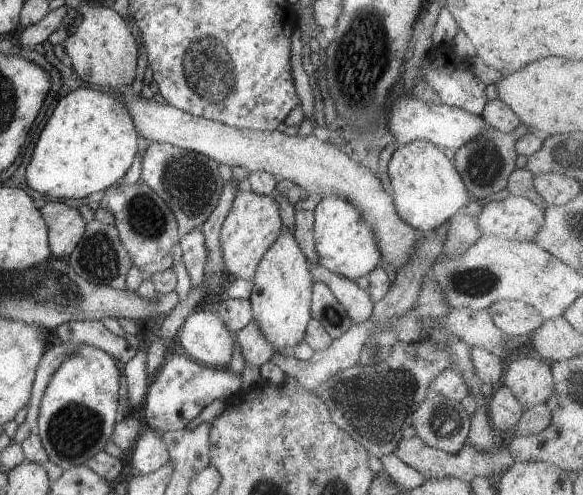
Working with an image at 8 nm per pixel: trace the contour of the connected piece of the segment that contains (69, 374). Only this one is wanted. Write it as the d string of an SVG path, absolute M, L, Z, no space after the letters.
M79 345L79 350L63 360L47 384L43 399L40 401L38 421L39 438L42 448L47 452L50 465L60 466L63 471L73 466L84 465L89 458L105 450L115 427L119 405L119 368L113 356L90 345Z

